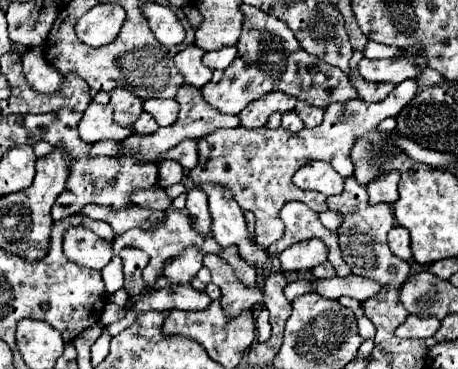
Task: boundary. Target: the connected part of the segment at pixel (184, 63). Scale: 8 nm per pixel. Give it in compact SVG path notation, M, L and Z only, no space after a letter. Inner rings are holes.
M188 46L174 56L178 72L184 76L188 84L196 88L202 88L212 78L212 70L202 64L202 56L204 50L200 50L198 46Z

